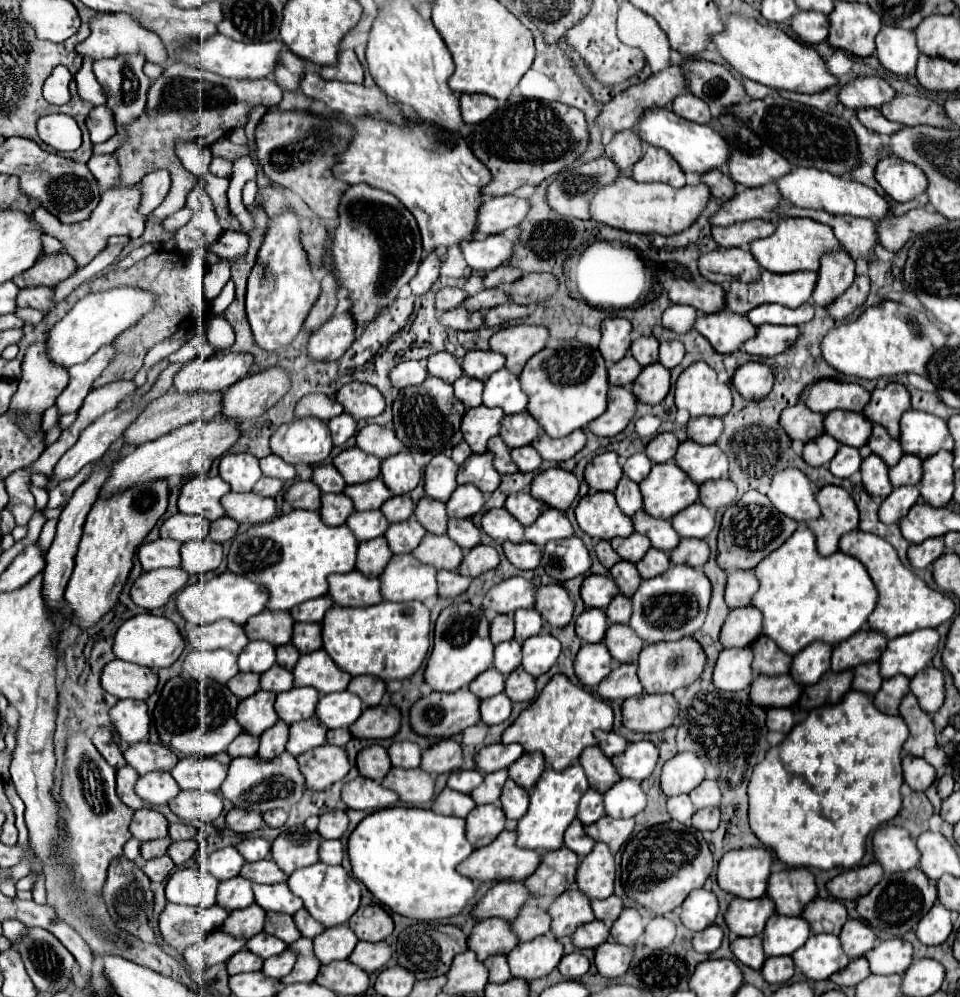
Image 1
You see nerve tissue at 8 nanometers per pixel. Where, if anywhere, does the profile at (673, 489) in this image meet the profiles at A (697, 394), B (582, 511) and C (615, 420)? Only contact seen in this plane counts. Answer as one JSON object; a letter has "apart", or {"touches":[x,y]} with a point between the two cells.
{"A":"apart","B":"apart","C":"apart"}

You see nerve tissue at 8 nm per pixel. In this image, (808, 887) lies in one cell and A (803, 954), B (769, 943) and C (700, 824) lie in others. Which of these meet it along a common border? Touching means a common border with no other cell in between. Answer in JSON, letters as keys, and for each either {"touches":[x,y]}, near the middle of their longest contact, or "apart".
{"A":"apart","B":{"touches":[787,915]},"C":"apart"}

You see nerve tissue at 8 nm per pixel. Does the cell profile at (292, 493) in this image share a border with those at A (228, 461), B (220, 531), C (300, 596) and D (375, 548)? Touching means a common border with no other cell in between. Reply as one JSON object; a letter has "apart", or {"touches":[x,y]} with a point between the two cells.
{"A":"apart","B":"apart","C":{"touches":[306,509]},"D":"apart"}

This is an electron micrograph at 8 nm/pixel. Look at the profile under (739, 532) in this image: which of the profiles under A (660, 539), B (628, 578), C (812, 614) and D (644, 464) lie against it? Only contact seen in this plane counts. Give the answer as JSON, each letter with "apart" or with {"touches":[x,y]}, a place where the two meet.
{"A":"apart","B":"apart","C":{"touches":[776,549]},"D":"apart"}

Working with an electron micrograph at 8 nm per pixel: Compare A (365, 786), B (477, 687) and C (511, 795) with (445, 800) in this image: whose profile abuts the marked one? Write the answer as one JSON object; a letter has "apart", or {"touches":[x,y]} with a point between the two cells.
{"A":"apart","B":"apart","C":"apart"}

